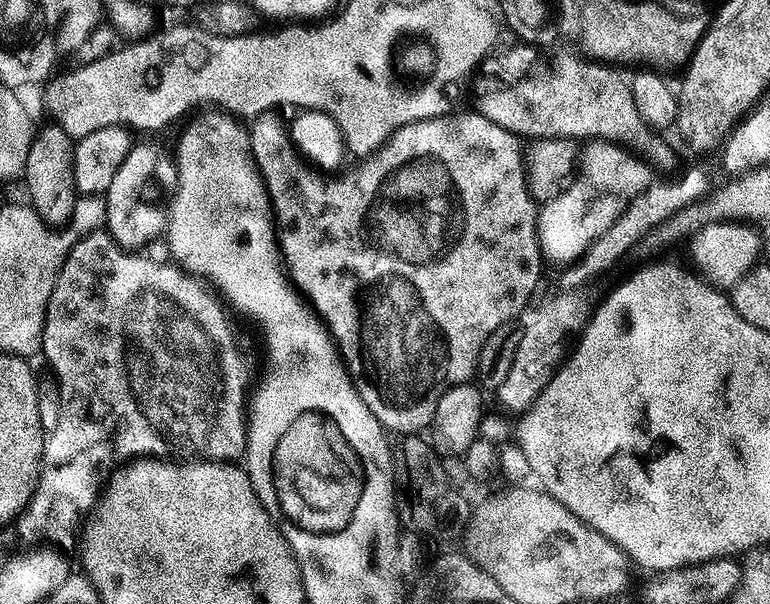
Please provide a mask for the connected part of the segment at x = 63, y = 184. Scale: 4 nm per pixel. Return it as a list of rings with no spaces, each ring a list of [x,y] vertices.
[[[49,122],[44,129],[37,131],[32,137],[30,154],[26,154],[26,166],[22,183],[28,187],[27,199],[30,207],[41,221],[63,226],[72,219],[72,211],[78,199],[76,179],[74,178],[74,154],[76,145],[74,138],[66,134],[64,127],[56,122]]]

